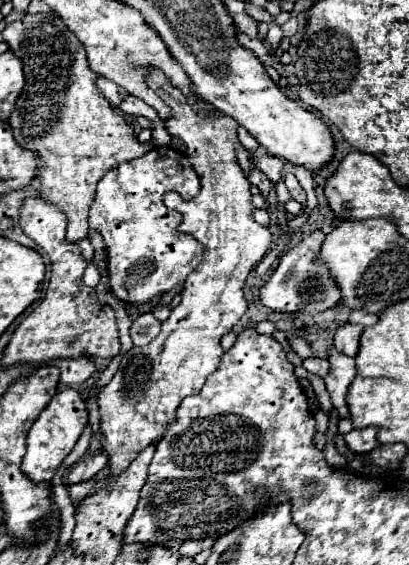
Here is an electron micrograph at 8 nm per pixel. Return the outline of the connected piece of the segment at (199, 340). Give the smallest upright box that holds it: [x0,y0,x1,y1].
[97,71,273,477]

